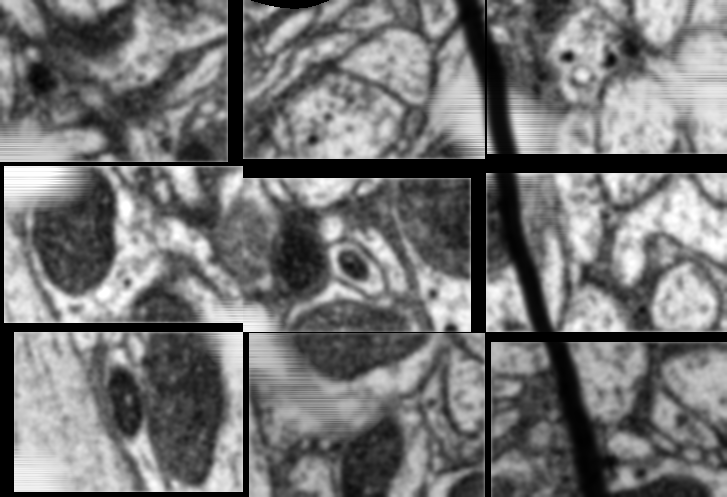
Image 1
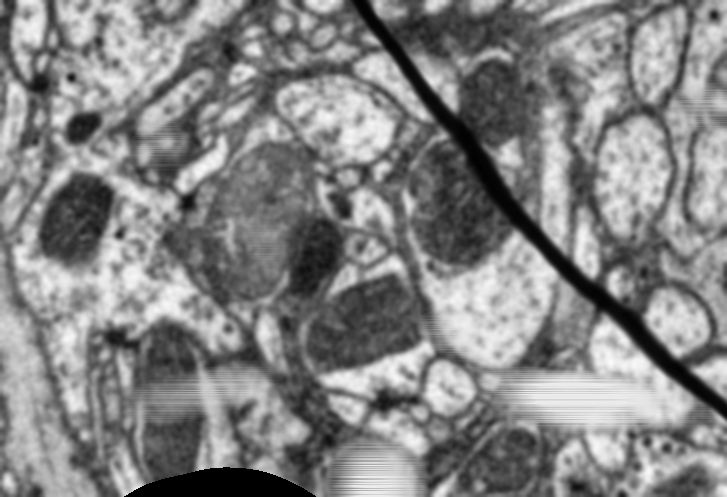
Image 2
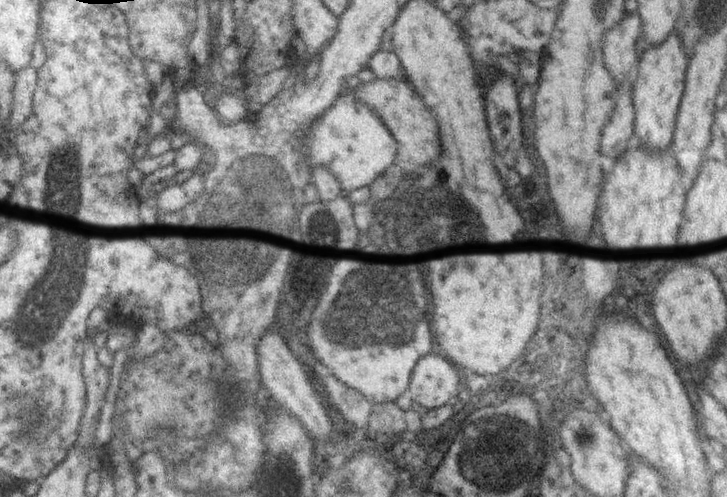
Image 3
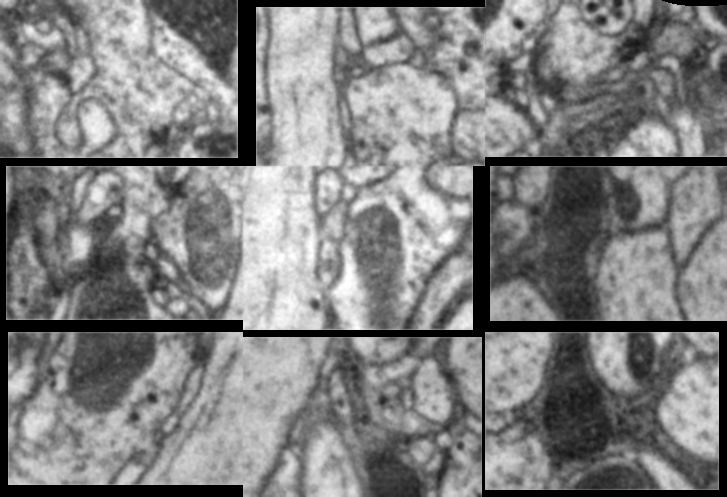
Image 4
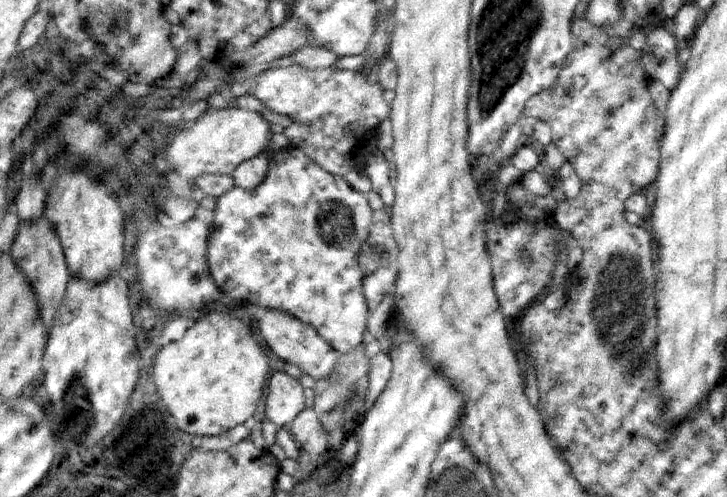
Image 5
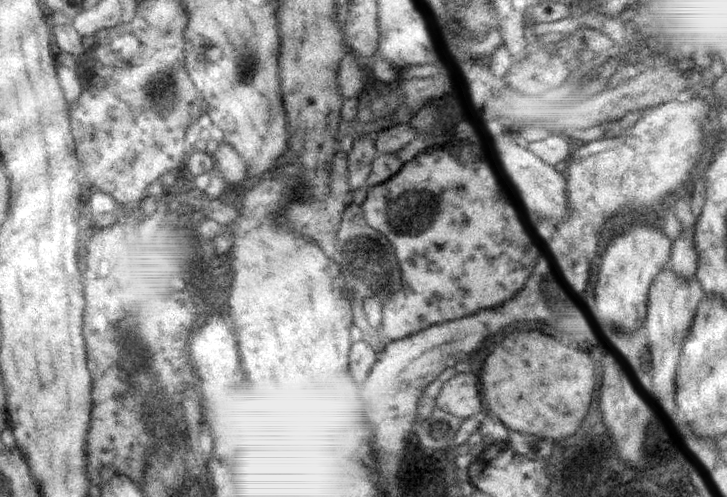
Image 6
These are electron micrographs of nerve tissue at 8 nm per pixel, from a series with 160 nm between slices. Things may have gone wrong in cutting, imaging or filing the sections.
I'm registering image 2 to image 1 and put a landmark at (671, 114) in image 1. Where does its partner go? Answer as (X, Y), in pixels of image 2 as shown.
(675, 130)

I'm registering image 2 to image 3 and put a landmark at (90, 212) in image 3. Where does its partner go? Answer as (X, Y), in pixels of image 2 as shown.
(99, 184)

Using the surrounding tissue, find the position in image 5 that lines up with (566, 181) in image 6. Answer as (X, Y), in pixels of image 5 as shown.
(142, 170)

